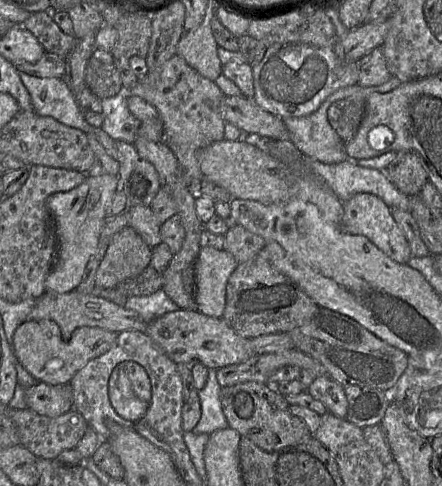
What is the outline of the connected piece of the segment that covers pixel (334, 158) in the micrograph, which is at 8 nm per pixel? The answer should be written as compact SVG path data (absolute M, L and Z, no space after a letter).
M391 76L391 78L384 84L379 86L368 86L363 87L359 84L351 85L348 87L341 88L331 94L313 113L302 117L290 117L281 118L286 125L289 132L289 139L294 143L294 145L306 156L315 159L323 163L340 163L349 159L346 152L346 143L338 135L338 133L333 129L328 120L328 108L330 105L338 100L345 98L368 98L372 93L388 93L395 88L397 88L402 82L396 77Z

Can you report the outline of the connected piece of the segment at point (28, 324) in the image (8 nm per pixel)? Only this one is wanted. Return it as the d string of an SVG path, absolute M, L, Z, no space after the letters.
M52 320L25 321L15 330L11 347L17 361L38 382L50 385L67 384L90 360L108 352L115 345L118 334L98 327L85 326L74 330L68 339L65 339L59 325Z

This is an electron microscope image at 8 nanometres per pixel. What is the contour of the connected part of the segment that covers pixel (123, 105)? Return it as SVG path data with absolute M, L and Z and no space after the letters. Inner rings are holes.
M123 87L116 96L101 99L101 113L104 116L101 129L115 141L121 140L133 144L141 121L134 117L128 109L129 95L130 90Z

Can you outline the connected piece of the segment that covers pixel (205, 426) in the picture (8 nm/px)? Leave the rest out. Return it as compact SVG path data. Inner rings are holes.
M209 369L208 379L203 389L199 390L201 418L192 430L195 434L208 434L229 427L221 406L221 390L217 369Z

